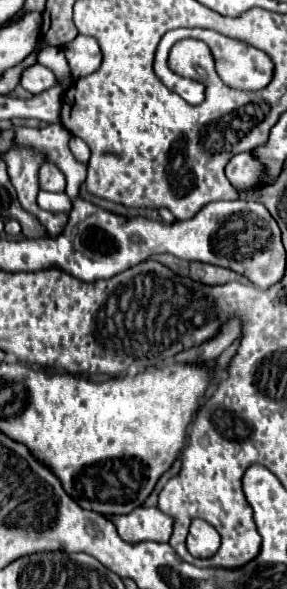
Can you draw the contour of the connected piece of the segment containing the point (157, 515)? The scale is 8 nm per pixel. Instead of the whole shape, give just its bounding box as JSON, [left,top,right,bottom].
[106,507,172,543]

